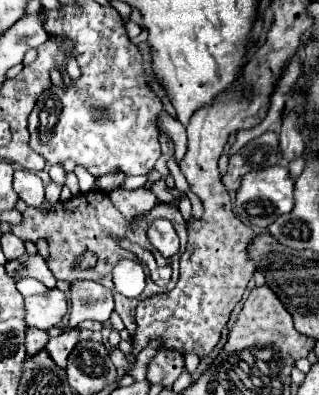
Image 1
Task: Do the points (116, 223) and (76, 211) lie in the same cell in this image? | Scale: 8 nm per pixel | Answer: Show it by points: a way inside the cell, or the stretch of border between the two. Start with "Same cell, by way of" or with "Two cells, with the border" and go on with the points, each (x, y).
Same cell, by way of (103, 228)

